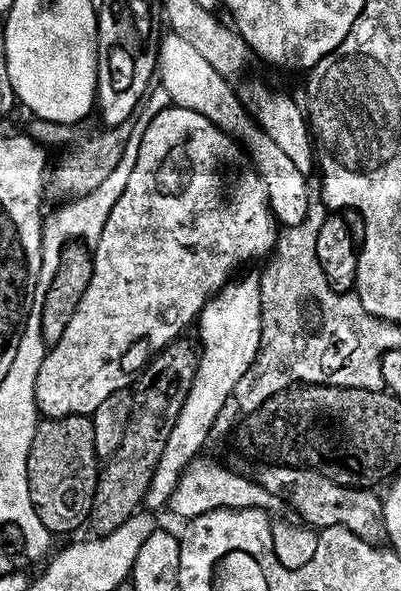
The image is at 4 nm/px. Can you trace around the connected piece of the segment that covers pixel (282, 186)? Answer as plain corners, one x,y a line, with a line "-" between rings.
172,32
167,33
167,38
165,35
158,47
157,77
160,79
160,85
168,90
173,105
212,120
212,124
216,124
219,130
224,130
245,143
259,174
266,179
270,207
274,209
279,223
298,224
303,221
305,215
311,213
310,186
306,183
309,182
308,175
300,172
300,168
296,168
292,159
276,145
276,140
272,140
256,125
247,107
246,110
242,107
237,92
226,83
229,82
227,75
216,72
216,68
212,68
212,64
208,64
208,60
204,60
204,56
200,56
200,52
192,48
192,44
180,40
180,36

